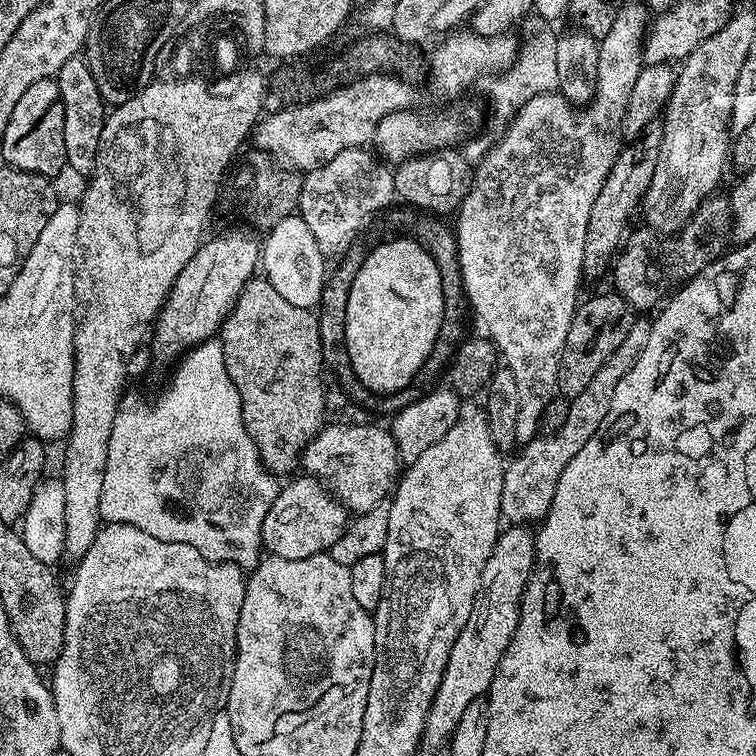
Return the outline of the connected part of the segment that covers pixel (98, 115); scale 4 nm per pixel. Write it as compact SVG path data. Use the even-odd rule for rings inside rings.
M83 55L70 58L62 70L54 77L58 90L62 94L62 135L66 137L67 167L76 172L91 173L96 167L96 155L104 129L106 101L98 90L98 82L94 82L94 74L90 74L90 66Z

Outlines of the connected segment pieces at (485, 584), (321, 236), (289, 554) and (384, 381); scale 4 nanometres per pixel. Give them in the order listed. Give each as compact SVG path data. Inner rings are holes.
M508 526L496 540L486 566L482 566L482 578L474 594L474 606L470 606L470 618L462 626L462 634L454 638L442 682L434 694L434 702L426 714L426 726L420 739L419 751L436 752L452 739L458 726L458 718L470 702L481 699L494 682L498 662L506 654L506 646L514 638L520 621L520 603L528 585L528 579L536 568L536 537L528 526Z
M351 148L336 154L330 162L326 162L322 167L316 167L314 171L305 173L302 194L299 198L298 214L314 234L315 241L318 242L325 253L339 253L348 247L359 235L358 230L369 220L369 222L389 209L396 200L394 190L393 171L391 167L376 157L371 151L364 148Z
M307 474L277 491L262 522L262 546L269 554L290 561L319 556L331 551L348 521L348 511L316 477Z
M388 238L375 245L376 249L369 251L364 257L362 266L358 274L354 274L354 282L348 291L348 301L346 302L346 318L343 322L344 337L346 338L346 350L350 358L350 364L356 364L354 374L362 386L366 386L371 392L385 394L384 392L400 392L411 380L415 381L420 374L420 368L426 362L430 350L434 350L435 336L440 333L440 327L444 321L444 295L442 294L442 278L434 258L417 240L411 238Z

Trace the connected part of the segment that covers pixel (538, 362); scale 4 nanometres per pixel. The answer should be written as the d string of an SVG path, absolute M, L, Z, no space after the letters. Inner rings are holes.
M647 3L640 4L620 4L614 26L610 26L610 34L606 34L600 40L598 50L598 74L596 75L596 96L592 103L587 106L578 107L569 103L564 96L558 92L540 95L526 102L516 116L508 124L504 136L489 152L485 153L478 160L474 168L472 177L472 187L468 189L468 194L458 209L455 217L454 231L456 233L456 245L460 255L460 269L462 270L462 282L464 283L464 294L468 298L468 306L471 315L477 316L484 323L487 335L493 344L496 345L503 363L514 374L514 382L518 385L518 423L514 434L517 445L529 444L540 432L540 419L546 410L546 406L551 400L557 399L558 393L558 362L562 354L562 346L566 346L566 334L570 334L570 322L574 318L578 307L576 295L580 292L580 280L582 281L582 258L584 257L584 247L586 246L586 226L590 222L590 209L594 206L594 198L598 198L598 190L602 190L602 182L610 174L614 162L618 158L622 147L622 129L624 126L624 115L626 106L630 102L630 92L634 90L634 84L638 82L640 69L645 67L642 55L642 41L650 28L650 9Z

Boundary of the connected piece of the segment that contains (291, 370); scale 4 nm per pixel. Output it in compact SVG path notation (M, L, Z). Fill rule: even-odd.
M253 278L246 282L238 302L230 310L230 314L224 319L224 324L218 333L218 339L222 346L222 354L226 358L226 374L230 374L230 382L234 382L234 390L238 390L240 401L242 402L242 418L244 419L244 428L250 434L254 446L260 455L260 461L264 463L265 468L273 474L288 472L292 467L301 463L304 455L304 448L311 442L315 436L320 433L321 428L325 427L324 420L324 372L326 376L326 365L324 363L324 351L322 350L322 338L320 337L320 322L317 313L310 308L294 306L270 286L266 278Z

